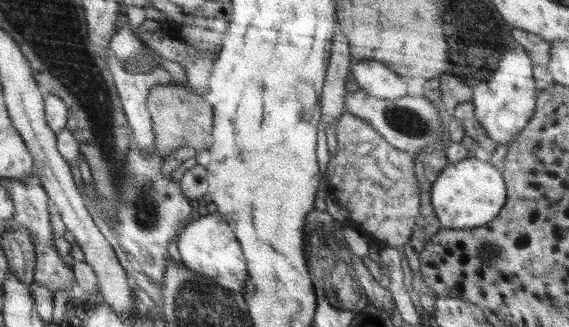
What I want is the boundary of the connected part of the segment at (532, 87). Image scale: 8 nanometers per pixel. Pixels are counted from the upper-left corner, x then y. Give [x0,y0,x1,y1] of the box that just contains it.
[472,46,538,146]

